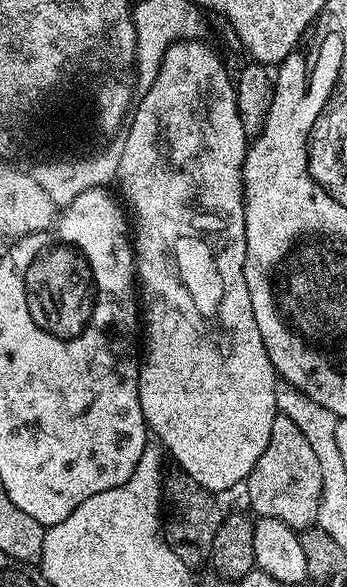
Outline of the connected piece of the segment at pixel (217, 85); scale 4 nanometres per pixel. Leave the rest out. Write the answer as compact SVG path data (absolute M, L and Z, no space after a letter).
M202 39L178 40L165 51L161 66L153 85L140 94L141 101L136 101L132 113L133 122L125 141L119 144L121 157L117 171L116 187L121 187L120 195L127 205L131 217L131 243L135 257L135 280L139 285L139 304L143 309L143 359L139 367L139 402L143 410L143 418L148 431L158 436L160 447L173 455L173 460L180 471L185 472L199 486L208 492L222 494L236 484L244 485L248 481L255 462L259 462L259 454L267 450L267 438L271 438L271 422L279 415L275 394L279 377L273 364L269 361L267 350L263 346L263 338L259 334L259 326L255 322L255 314L249 297L249 285L245 282L245 201L241 182L241 168L245 164L247 137L243 130L243 122L239 122L237 109L237 90L231 79L231 72L225 69L220 58L202 43Z

